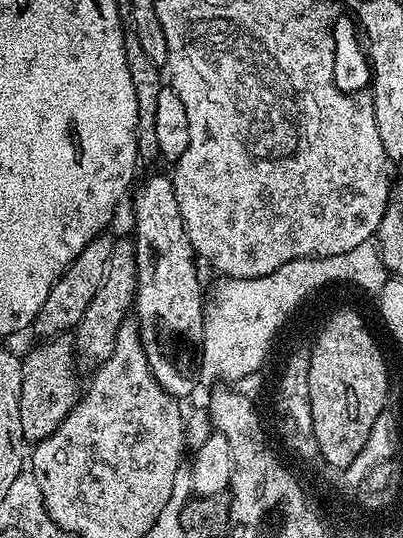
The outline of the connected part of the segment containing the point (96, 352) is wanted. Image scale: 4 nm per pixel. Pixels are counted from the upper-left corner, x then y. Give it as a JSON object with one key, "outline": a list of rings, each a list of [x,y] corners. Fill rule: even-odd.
{"outline":[[[117,238],[111,248],[111,260],[107,260],[107,276],[103,280],[103,288],[95,292],[95,300],[91,300],[87,312],[83,312],[83,320],[75,328],[75,354],[90,368],[96,368],[115,352],[115,340],[119,336],[119,328],[130,317],[135,306],[137,292],[137,248],[132,241]]]}

